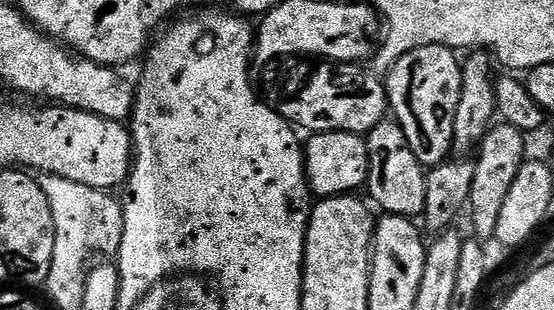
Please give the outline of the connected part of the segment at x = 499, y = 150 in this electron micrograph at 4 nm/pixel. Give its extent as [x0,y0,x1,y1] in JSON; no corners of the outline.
[468,122,526,242]

